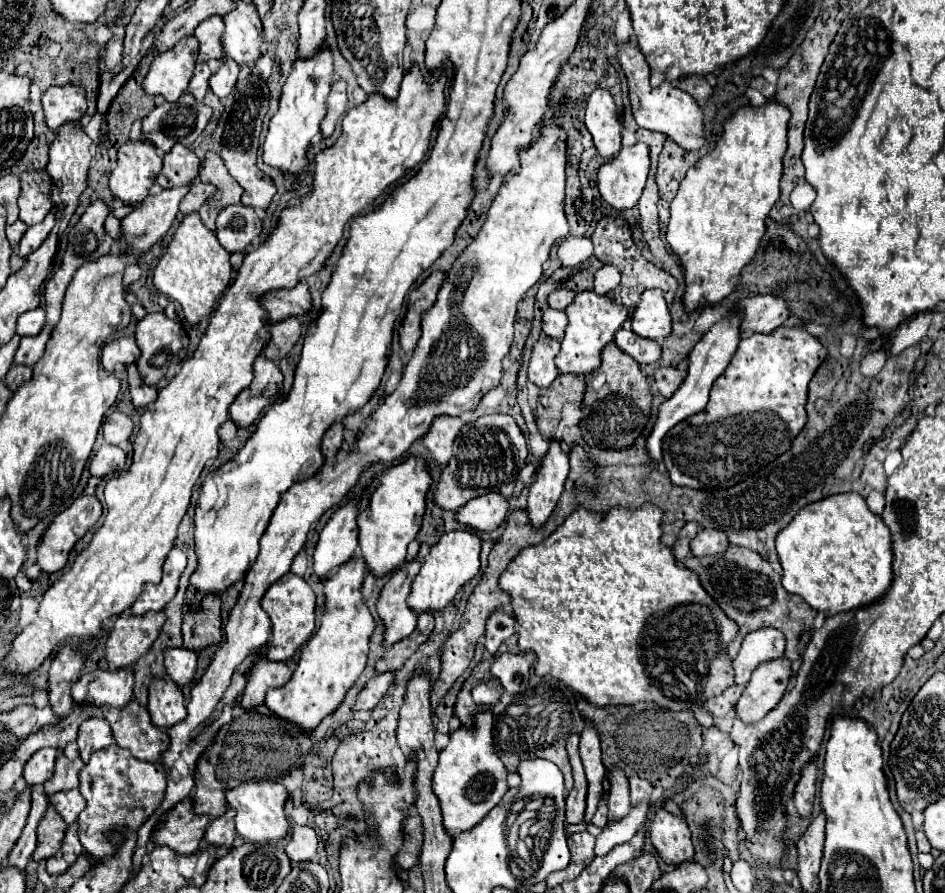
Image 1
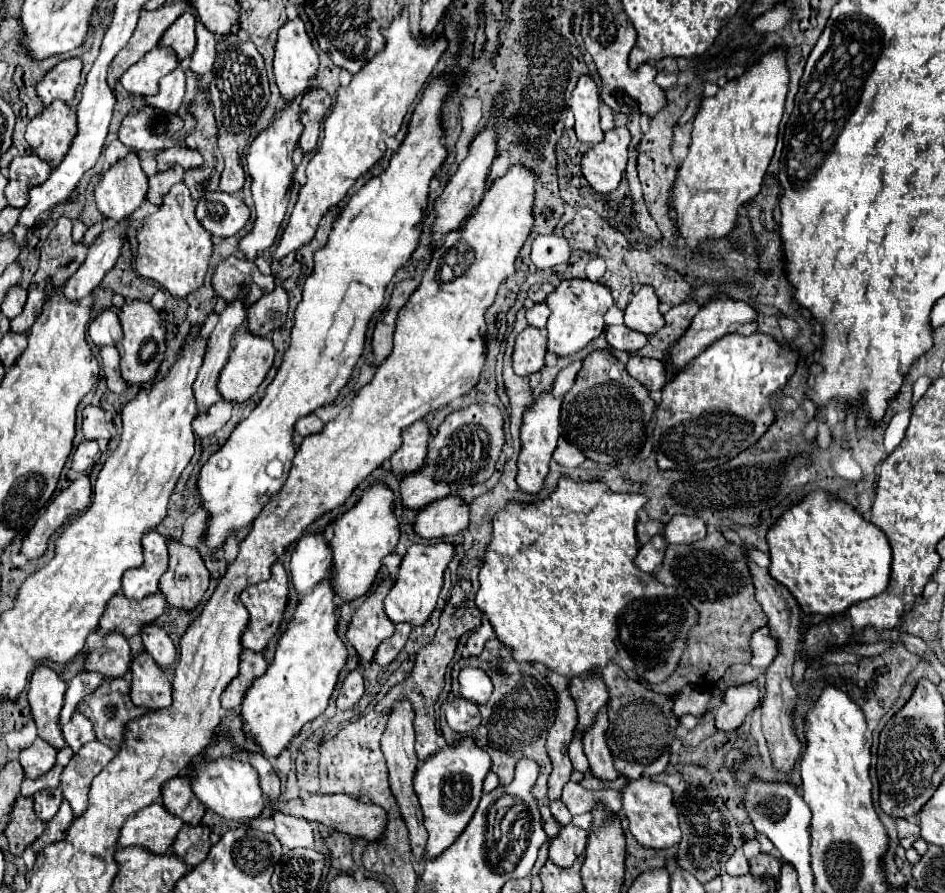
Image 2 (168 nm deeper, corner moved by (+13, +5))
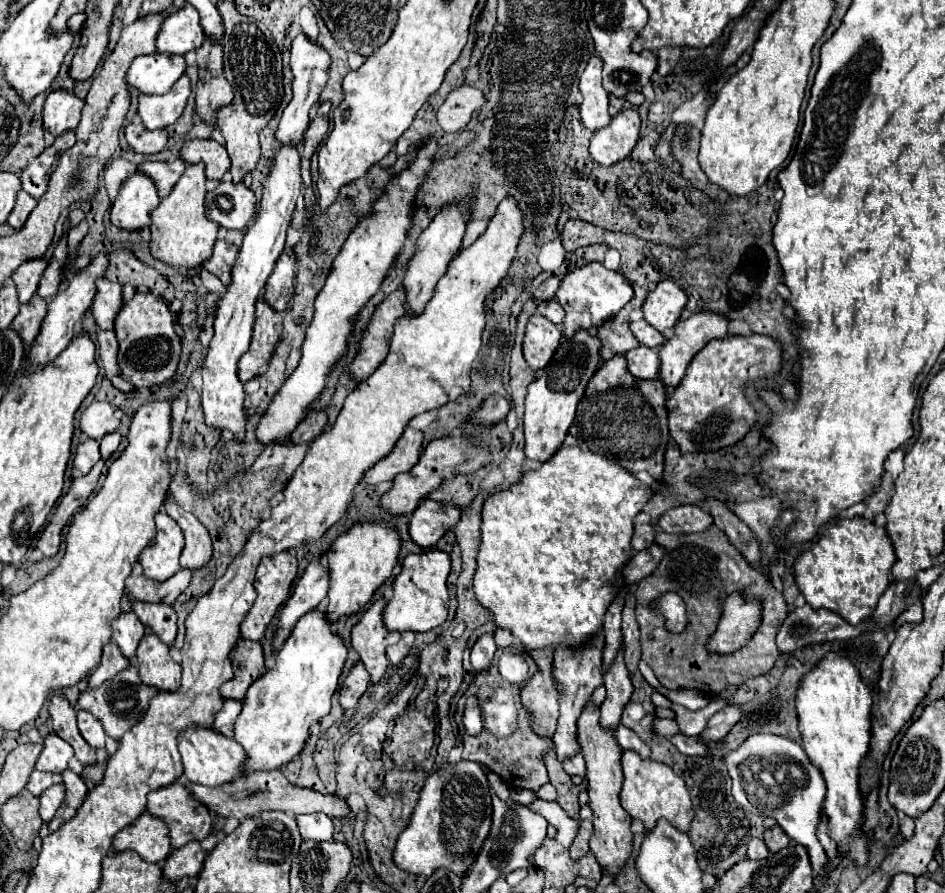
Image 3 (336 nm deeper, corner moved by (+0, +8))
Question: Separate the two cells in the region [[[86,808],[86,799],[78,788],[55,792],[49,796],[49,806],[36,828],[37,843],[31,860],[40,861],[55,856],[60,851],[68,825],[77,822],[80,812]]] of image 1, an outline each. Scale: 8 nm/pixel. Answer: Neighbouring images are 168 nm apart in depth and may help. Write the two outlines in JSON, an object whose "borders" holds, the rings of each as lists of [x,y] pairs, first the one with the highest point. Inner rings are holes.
{"borders":[[[[78,788],[67,791],[55,792],[49,796],[49,804],[61,816],[66,825],[78,821],[80,812],[86,808],[86,799],[80,794]]],[[[49,804],[39,827],[36,828],[37,843],[31,860],[40,863],[50,856],[55,856],[56,852],[60,851],[67,828],[68,825],[64,823],[53,805]]]]}

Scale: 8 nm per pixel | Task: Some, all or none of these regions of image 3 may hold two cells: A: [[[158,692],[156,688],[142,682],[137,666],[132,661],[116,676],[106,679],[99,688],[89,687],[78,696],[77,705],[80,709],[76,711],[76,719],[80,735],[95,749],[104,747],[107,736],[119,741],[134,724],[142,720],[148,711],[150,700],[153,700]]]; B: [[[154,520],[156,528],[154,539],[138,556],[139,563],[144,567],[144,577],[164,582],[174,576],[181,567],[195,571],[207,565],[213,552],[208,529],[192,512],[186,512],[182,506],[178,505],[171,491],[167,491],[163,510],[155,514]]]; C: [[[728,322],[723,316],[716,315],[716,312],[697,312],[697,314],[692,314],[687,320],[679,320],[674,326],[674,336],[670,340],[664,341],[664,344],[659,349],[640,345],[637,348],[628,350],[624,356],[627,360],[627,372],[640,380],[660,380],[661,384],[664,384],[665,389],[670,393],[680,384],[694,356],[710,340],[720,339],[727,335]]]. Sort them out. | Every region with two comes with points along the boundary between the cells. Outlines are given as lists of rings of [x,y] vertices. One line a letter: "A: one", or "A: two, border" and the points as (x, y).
A: two, border (80, 709), (91, 713), (100, 722), (107, 735)
B: two, border (163, 510), (179, 526), (184, 538), (183, 547), (178, 559), (178, 563), (181, 566)
C: two, border (659, 349), (659, 364), (657, 379)

